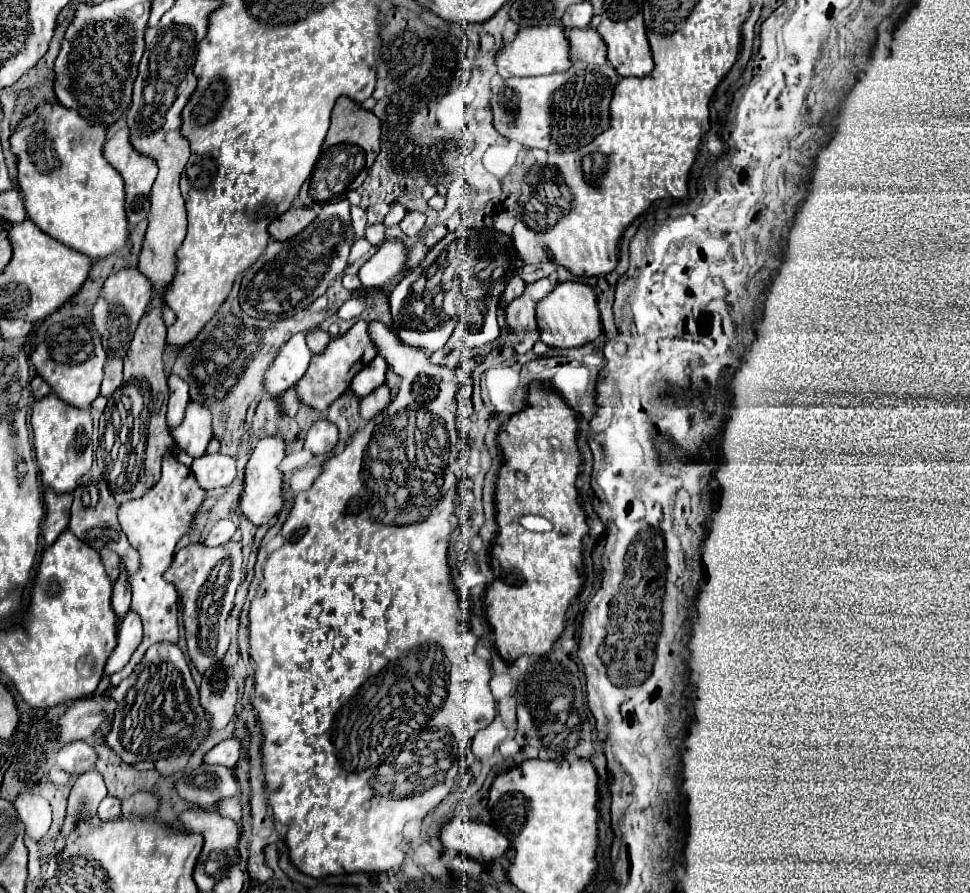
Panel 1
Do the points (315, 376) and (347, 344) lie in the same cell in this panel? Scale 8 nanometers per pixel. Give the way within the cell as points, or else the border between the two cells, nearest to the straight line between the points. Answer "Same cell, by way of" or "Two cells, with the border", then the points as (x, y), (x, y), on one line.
Same cell, by way of (331, 359)

